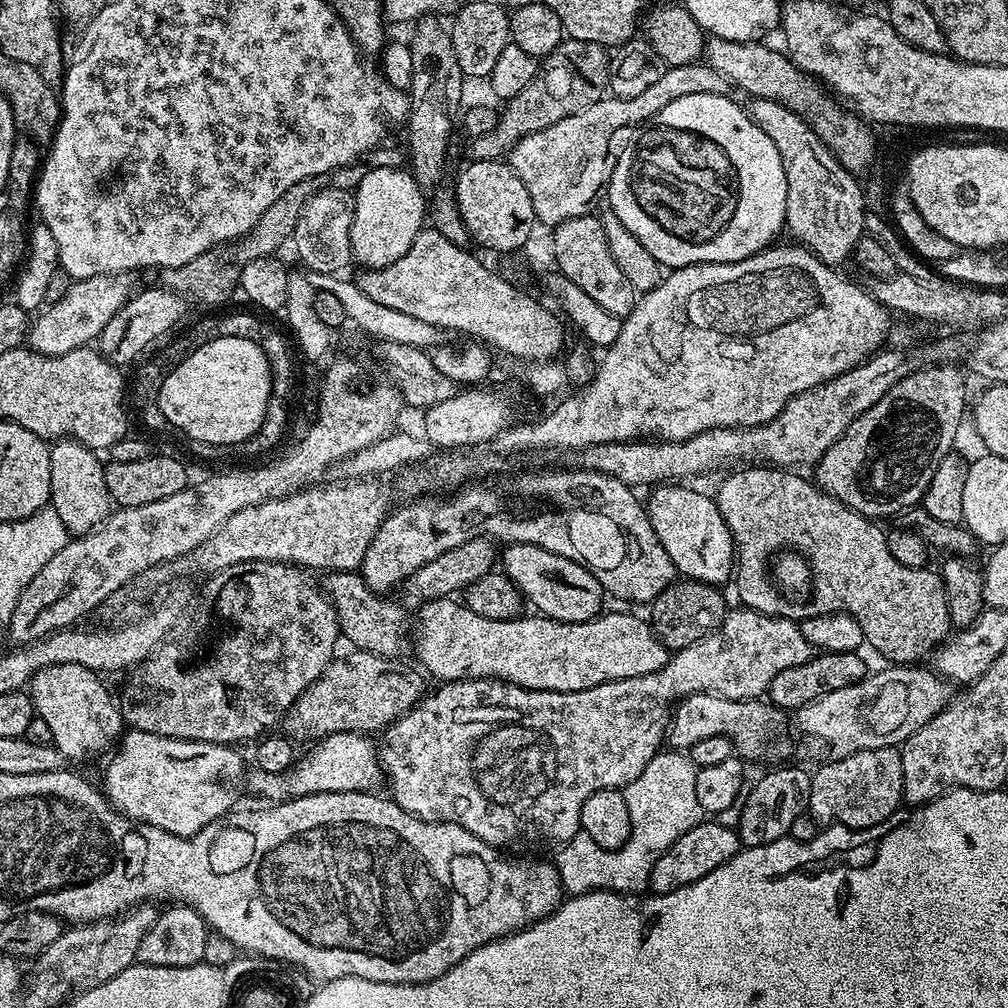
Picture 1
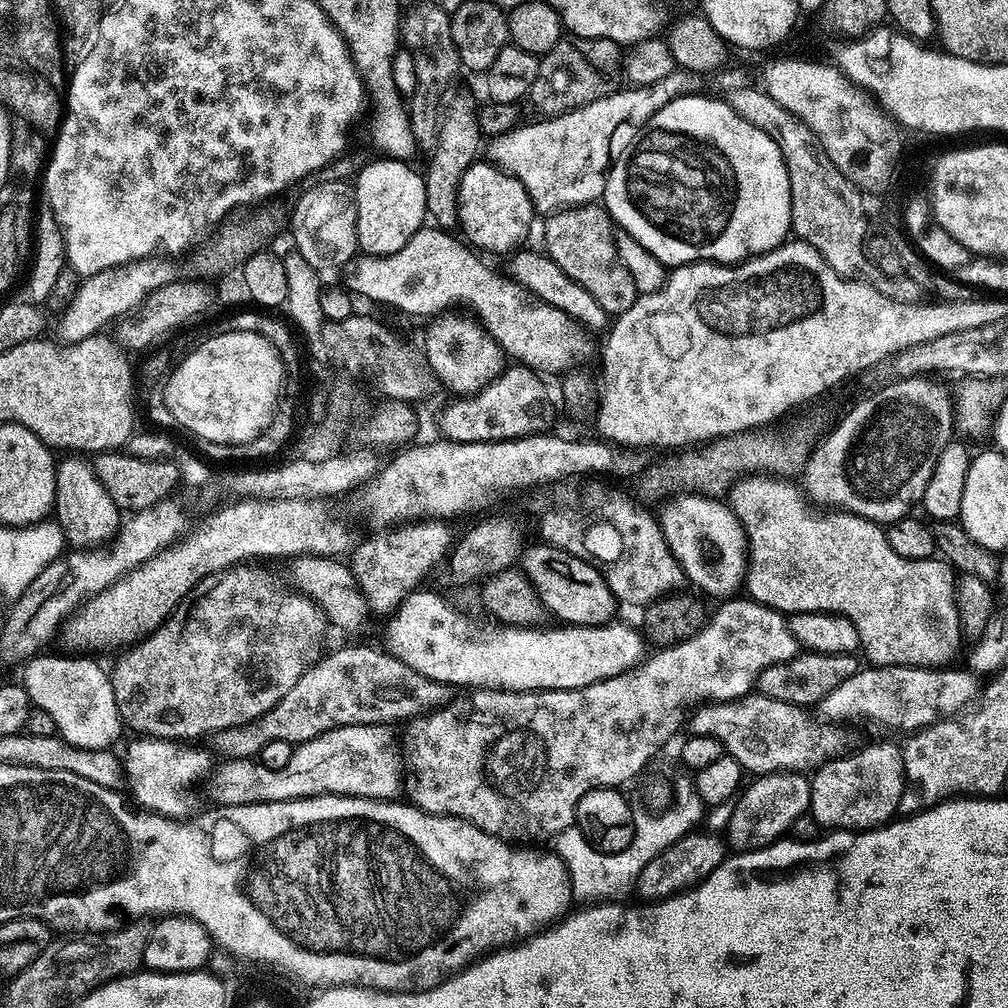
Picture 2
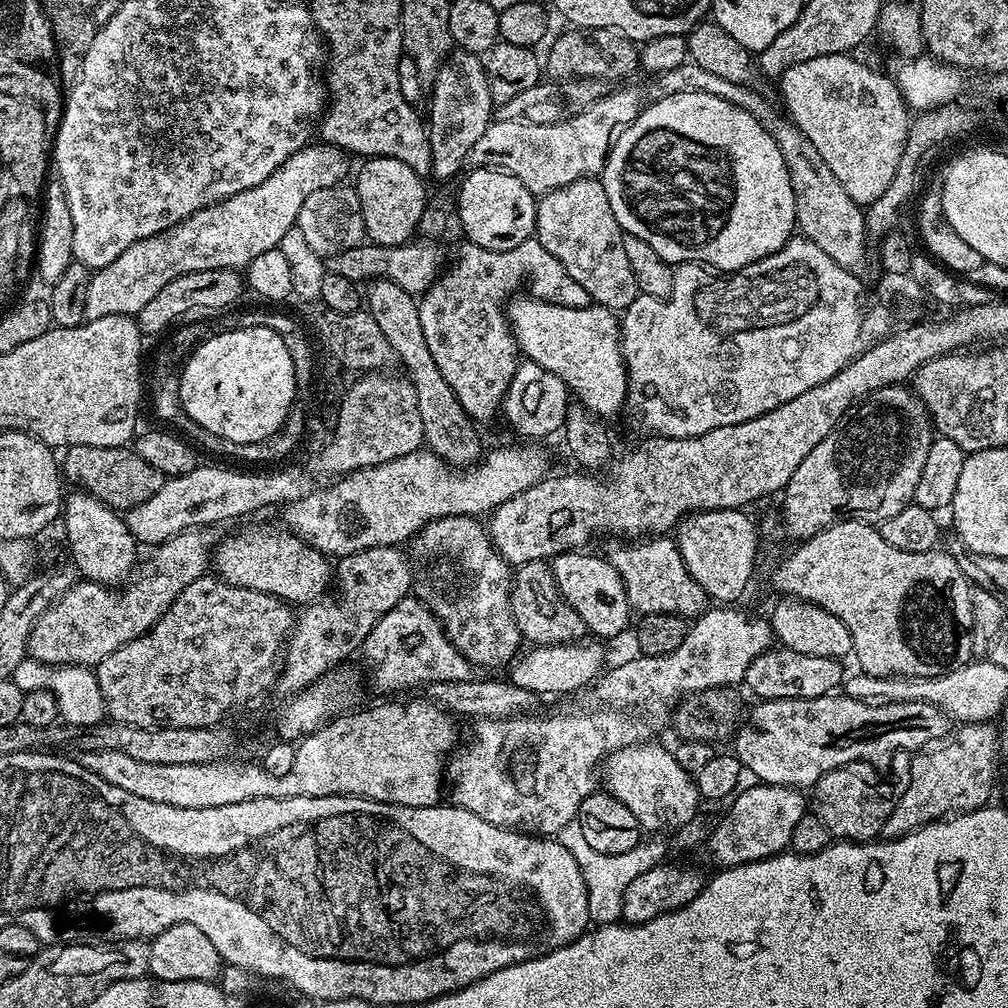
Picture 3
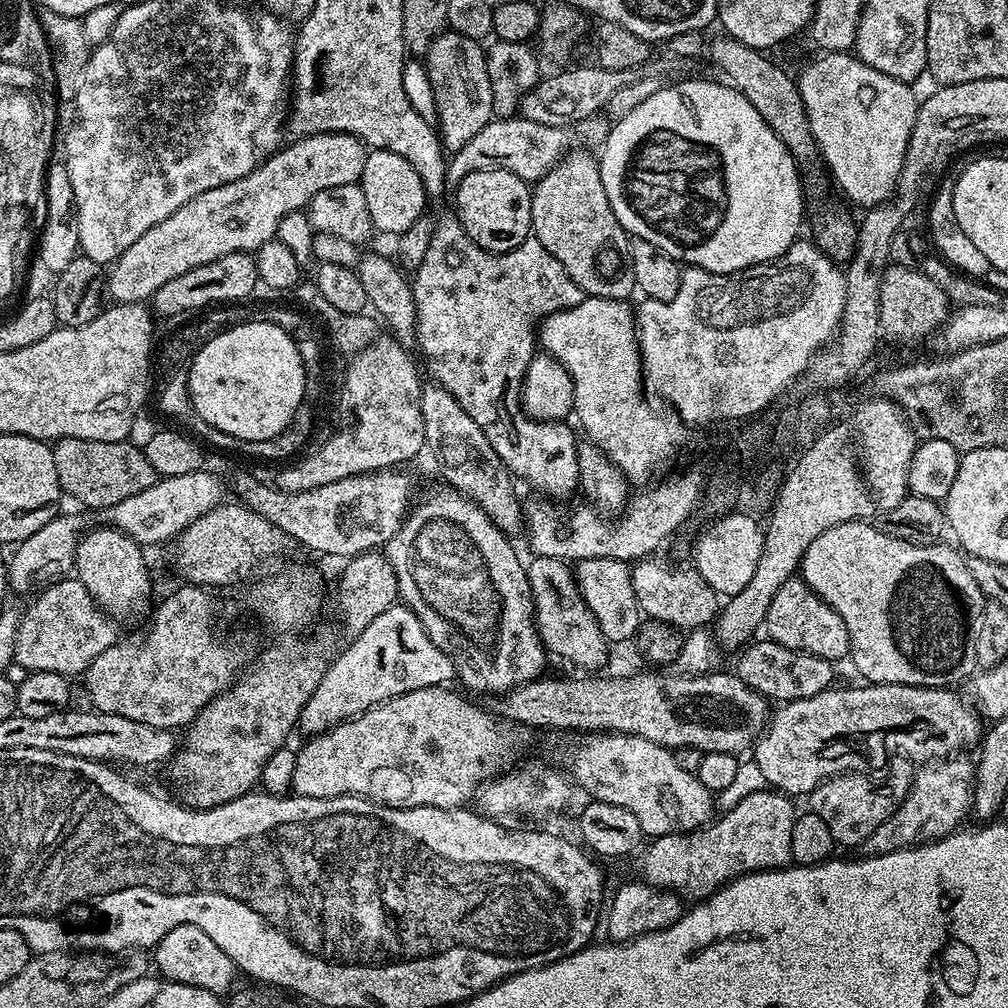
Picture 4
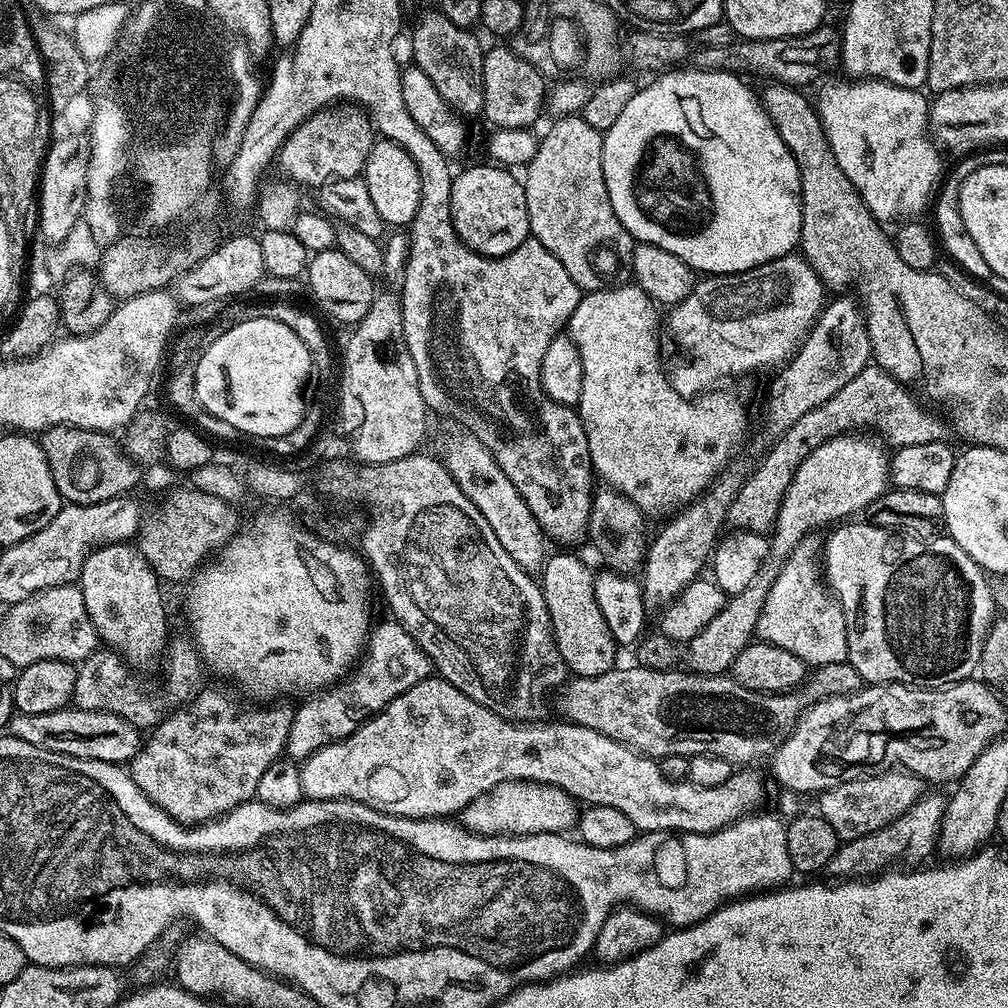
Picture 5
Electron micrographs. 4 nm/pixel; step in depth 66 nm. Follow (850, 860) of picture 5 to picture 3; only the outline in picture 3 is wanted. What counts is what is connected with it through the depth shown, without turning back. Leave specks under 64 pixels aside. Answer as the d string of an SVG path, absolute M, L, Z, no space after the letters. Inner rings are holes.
M992 722L960 724L957 729L957 732L955 729L947 738L917 751L911 757L907 781L896 797L890 818L886 818L886 826L882 826L880 831L883 839L897 840L934 820L942 820L956 813L973 812L991 801L988 799L996 784L996 759L1002 756L997 725Z

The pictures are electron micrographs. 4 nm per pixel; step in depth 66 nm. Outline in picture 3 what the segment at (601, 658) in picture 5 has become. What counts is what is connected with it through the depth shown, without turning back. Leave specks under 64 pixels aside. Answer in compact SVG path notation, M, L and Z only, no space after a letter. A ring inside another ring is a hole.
M543 560L526 562L515 569L512 592L508 597L514 614L514 622L518 626L521 637L529 645L571 644L585 635L586 629L582 618L560 595L551 567Z

